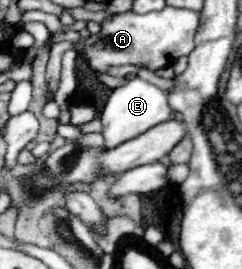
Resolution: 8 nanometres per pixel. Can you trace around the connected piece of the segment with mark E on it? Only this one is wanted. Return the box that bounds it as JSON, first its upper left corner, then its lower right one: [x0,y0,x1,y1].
[100,78,172,148]

